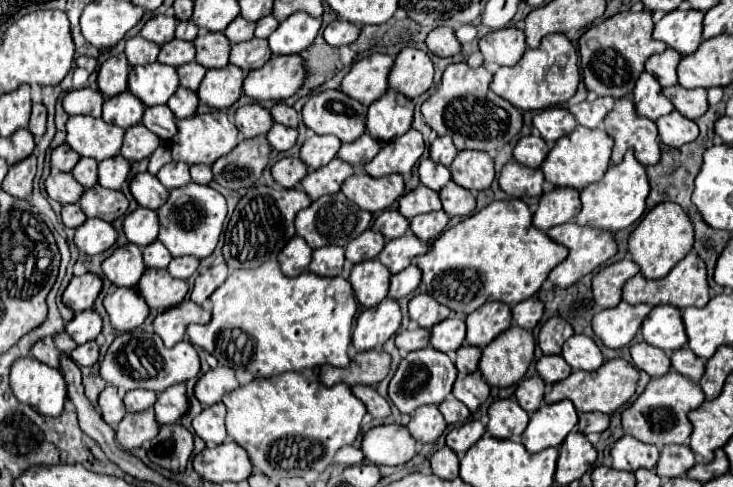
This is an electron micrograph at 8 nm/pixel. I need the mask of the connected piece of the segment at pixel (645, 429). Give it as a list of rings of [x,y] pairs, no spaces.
[[[671,370],[669,374],[665,374],[661,378],[651,378],[645,392],[631,404],[631,408],[627,408],[623,412],[623,416],[621,416],[623,430],[625,430],[625,434],[631,434],[641,442],[657,444],[659,448],[663,448],[667,444],[687,444],[689,436],[693,432],[693,426],[691,426],[687,414],[691,410],[695,410],[699,404],[703,404],[703,400],[705,400],[705,396],[703,396],[703,390],[699,384],[695,384],[689,378],[681,376],[679,372]]]

